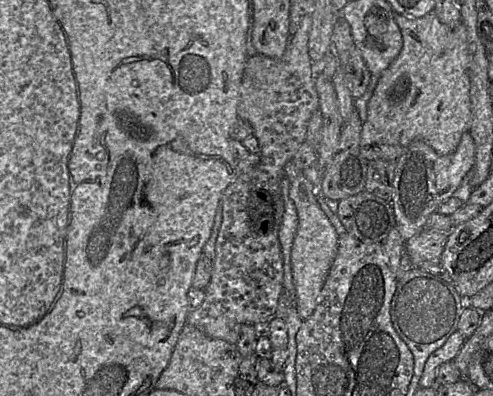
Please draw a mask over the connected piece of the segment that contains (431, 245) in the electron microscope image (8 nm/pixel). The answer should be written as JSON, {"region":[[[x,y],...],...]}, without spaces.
{"region":[[[421,231],[406,242],[412,268],[424,262],[439,263],[448,234],[439,231]]]}

